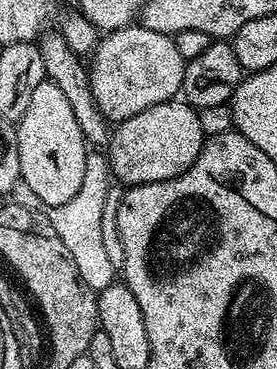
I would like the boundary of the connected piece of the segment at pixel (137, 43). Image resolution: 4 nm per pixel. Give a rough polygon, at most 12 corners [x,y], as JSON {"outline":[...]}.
{"outline":[[141,24],[104,33],[89,62],[108,122],[172,101],[185,59]]}

